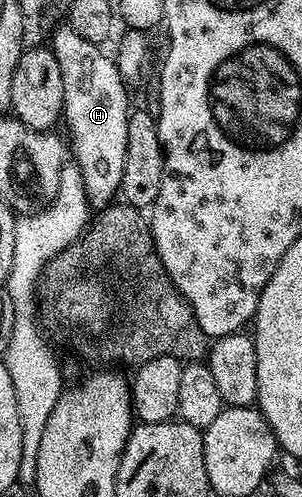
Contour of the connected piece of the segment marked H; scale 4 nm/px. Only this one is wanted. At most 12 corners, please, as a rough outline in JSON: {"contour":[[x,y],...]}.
{"contour":[[69,24],[50,49],[89,205],[122,185],[128,86]]}

